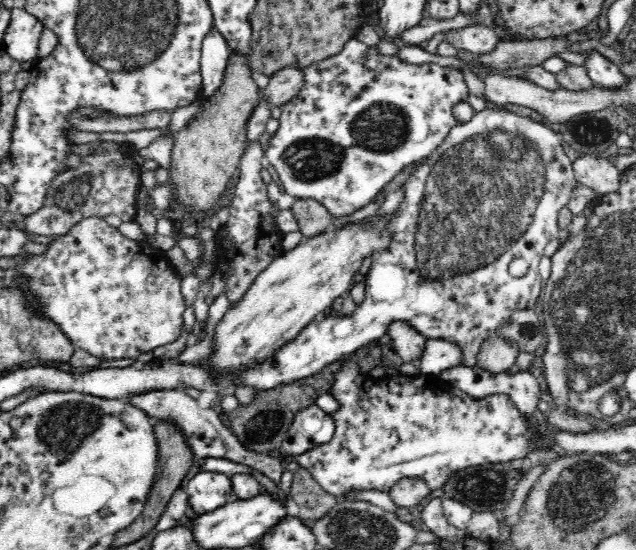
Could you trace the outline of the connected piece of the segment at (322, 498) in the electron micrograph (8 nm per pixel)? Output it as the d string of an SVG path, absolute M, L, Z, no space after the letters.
M301 466L292 474L288 498L292 500L295 514L303 520L317 520L337 503L337 498L325 491L313 474Z

